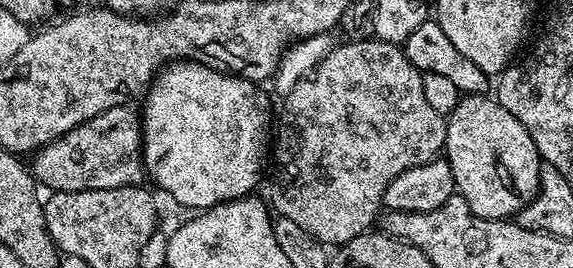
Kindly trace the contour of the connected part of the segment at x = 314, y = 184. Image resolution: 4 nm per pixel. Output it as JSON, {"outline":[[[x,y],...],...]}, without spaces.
{"outline":[[[375,36],[367,38],[365,42],[344,40],[341,43],[341,46],[340,43],[333,45],[332,51],[316,65],[316,69],[307,78],[304,78],[298,84],[294,84],[294,88],[283,95],[284,111],[281,114],[279,111],[278,125],[274,130],[276,171],[272,174],[272,183],[268,186],[268,194],[266,193],[271,209],[279,217],[298,224],[298,228],[302,228],[302,232],[306,232],[314,240],[318,240],[328,248],[339,248],[346,245],[350,240],[354,240],[360,234],[369,233],[373,229],[372,221],[375,220],[376,213],[378,213],[377,218],[381,213],[386,188],[390,188],[390,184],[394,184],[394,180],[398,176],[402,176],[402,172],[431,162],[443,151],[444,141],[446,140],[445,115],[434,112],[434,108],[430,108],[430,103],[426,101],[426,96],[422,92],[421,71],[417,70],[414,64],[410,64],[410,60],[404,55],[403,49],[397,43],[382,42]]]}

